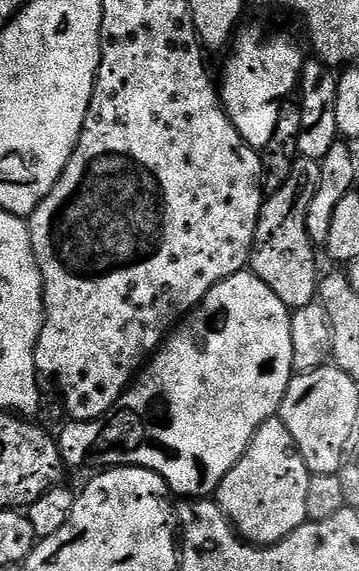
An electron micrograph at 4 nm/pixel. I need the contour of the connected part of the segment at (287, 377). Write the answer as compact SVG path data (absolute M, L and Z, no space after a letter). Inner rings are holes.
M243 269L235 276L227 276L227 280L215 284L215 288L207 292L207 296L197 305L196 310L192 311L161 343L157 353L133 379L125 395L103 417L90 422L66 421L67 424L62 428L61 434L56 435L57 446L61 449L61 459L69 468L81 466L84 462L94 462L97 468L142 466L160 476L169 485L170 491L181 498L203 498L216 495L217 488L227 476L227 472L231 472L231 468L235 468L243 452L247 452L258 428L280 411L281 401L294 373L291 356L291 311L283 304L283 300L279 300L279 296L275 296L275 292L271 292L271 288L267 288L267 284L263 284L263 280L259 280L259 276L255 276L248 269Z

